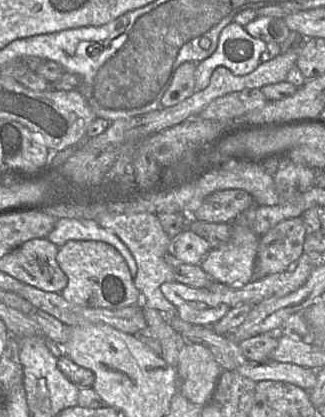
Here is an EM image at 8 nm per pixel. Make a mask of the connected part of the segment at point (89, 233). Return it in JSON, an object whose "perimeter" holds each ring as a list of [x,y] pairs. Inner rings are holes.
{"perimeter":[[[57,219],[46,239],[57,247],[69,240],[102,241],[113,247],[126,262],[131,277],[137,274],[136,262],[125,244],[110,230],[102,228],[97,220]]]}

